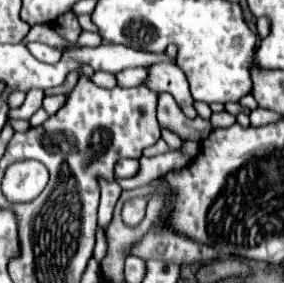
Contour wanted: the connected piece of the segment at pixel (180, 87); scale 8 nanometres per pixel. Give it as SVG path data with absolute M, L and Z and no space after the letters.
M160 63L158 67L154 69L148 69L150 75L148 75L148 81L146 85L150 89L158 89L158 91L166 91L170 93L178 107L182 109L182 113L186 117L196 117L196 109L194 109L194 99L190 95L190 85L188 85L188 79L186 79L186 73L174 65L174 63Z

